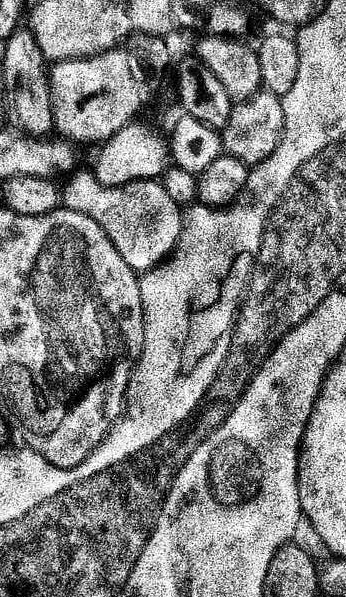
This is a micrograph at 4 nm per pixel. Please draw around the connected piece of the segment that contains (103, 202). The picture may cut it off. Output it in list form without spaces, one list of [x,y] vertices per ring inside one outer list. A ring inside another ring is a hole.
[[[83,169],[73,173],[66,183],[63,193],[60,192],[60,204],[74,212],[81,213],[93,221],[105,231],[106,236],[112,241],[117,253],[121,254],[125,263],[137,273],[146,273],[155,266],[164,262],[177,248],[179,239],[183,235],[183,221],[185,218],[183,209],[180,209],[174,197],[168,189],[154,178],[139,179],[127,185],[105,187],[99,183],[92,170]]]

